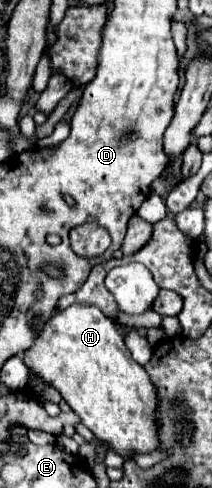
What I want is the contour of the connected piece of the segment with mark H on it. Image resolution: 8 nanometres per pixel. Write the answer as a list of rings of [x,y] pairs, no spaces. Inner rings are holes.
[[[70,305],[64,311],[54,311],[54,315],[42,325],[42,329],[36,331],[36,341],[32,343],[32,347],[24,351],[24,363],[46,385],[52,385],[62,395],[70,409],[80,415],[82,423],[98,439],[106,441],[108,447],[112,447],[122,457],[128,459],[134,453],[152,453],[154,449],[158,449],[156,389],[144,367],[130,357],[120,327],[96,305]]]

